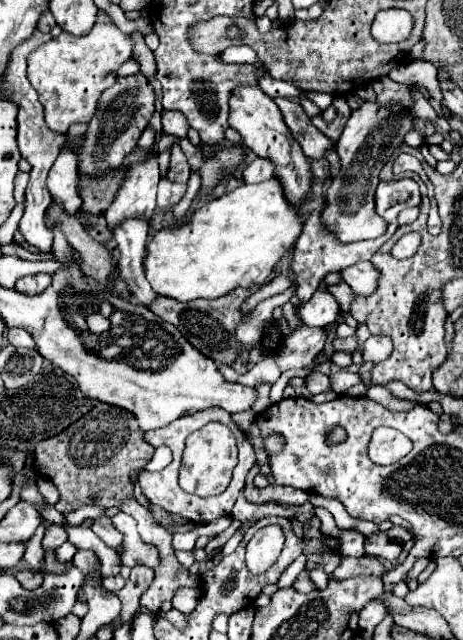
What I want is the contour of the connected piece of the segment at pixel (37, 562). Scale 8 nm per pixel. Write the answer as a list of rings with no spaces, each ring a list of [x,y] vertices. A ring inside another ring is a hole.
[[[43,520],[41,525],[36,529],[33,537],[28,540],[28,546],[23,558],[32,567],[39,569],[41,567],[44,551],[42,549],[42,539],[45,535],[46,521]]]

